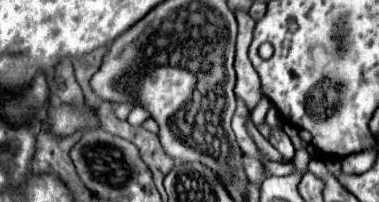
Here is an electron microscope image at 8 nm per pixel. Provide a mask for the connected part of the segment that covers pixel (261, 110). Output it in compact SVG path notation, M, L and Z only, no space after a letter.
M264 97L264 99L256 105L256 109L252 111L252 123L254 123L254 127L256 127L256 129L260 129L260 125L264 123L264 117L266 117L268 107L270 107L270 101Z

